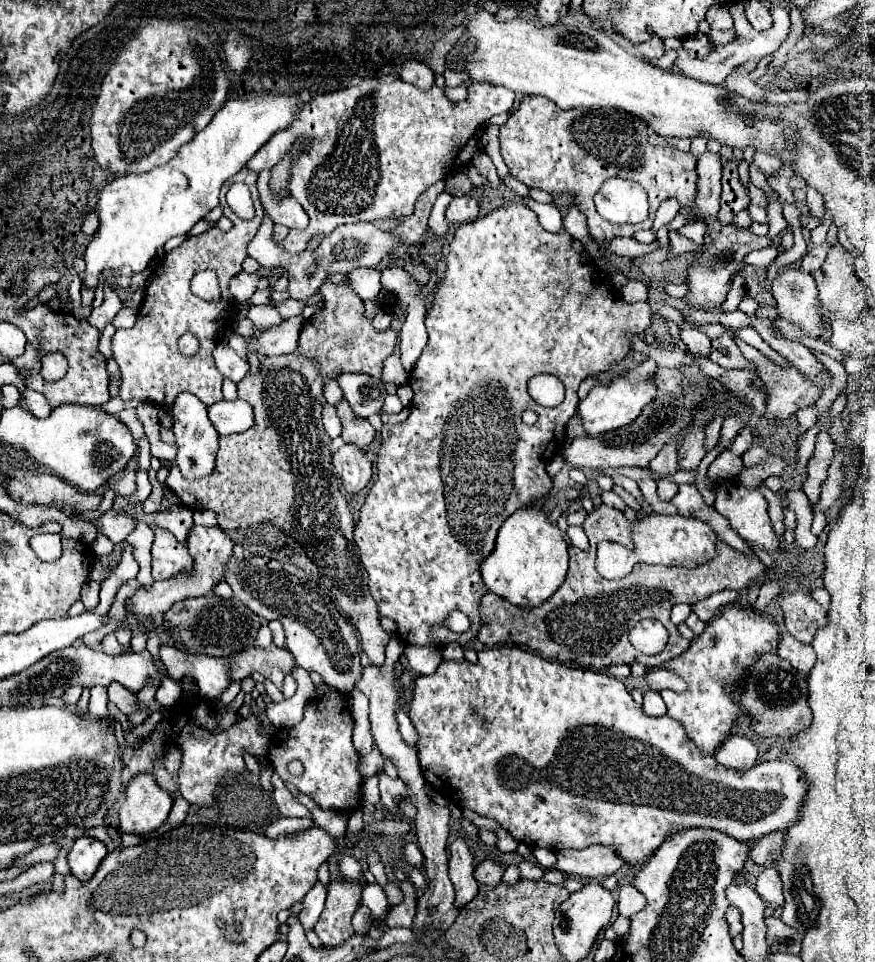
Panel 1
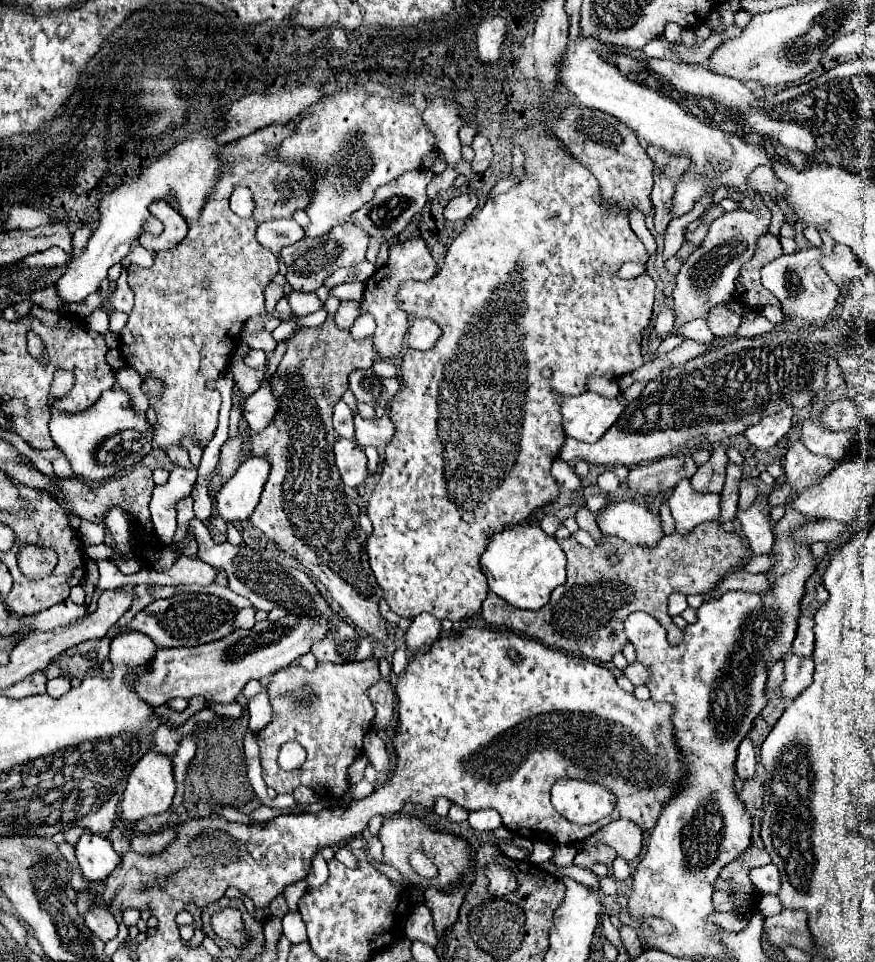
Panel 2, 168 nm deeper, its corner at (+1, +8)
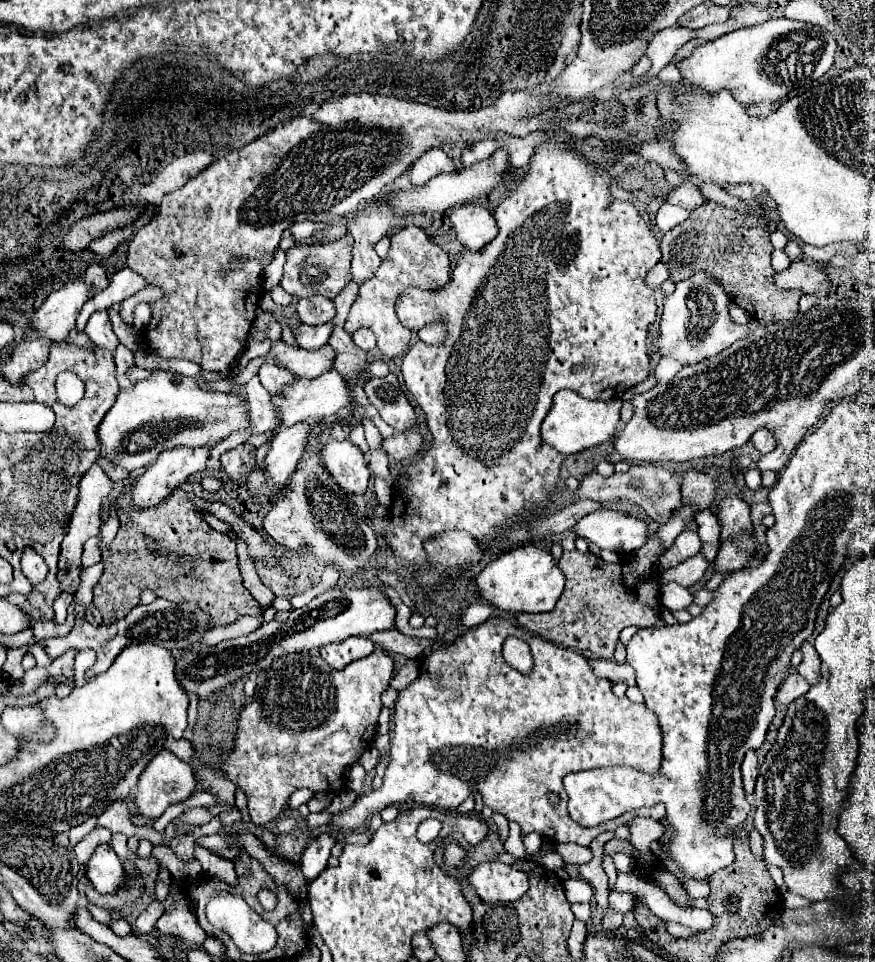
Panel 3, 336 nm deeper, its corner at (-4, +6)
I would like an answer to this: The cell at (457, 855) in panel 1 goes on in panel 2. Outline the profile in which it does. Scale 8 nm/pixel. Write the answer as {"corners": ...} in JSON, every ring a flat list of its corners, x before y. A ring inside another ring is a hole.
{"corners":[[459,886,459,888,453,888,451,892,435,892,435,890,423,892,423,904,431,908,433,926,439,938,445,934,447,928,451,928,457,922,457,914,467,890,469,890,467,886]]}

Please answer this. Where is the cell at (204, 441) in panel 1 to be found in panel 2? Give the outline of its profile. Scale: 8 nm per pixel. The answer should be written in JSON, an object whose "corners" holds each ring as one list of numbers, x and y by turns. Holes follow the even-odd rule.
{"corners":[[175,466,169,482,165,486,157,486,153,490,153,498,149,504,151,506,151,520,153,520,153,526,155,526,159,540,165,546,173,544,173,536,177,530,175,504,191,494,191,490,195,486,195,478,197,478,197,468,185,470,181,466]]}

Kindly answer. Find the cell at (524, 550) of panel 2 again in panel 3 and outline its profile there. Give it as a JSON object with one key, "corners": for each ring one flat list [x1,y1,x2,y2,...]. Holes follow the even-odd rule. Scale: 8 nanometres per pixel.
{"corners":[[522,544,510,552,502,552,492,560,476,578,480,594,500,610,506,612,548,612,554,608,556,600,564,590,564,572,558,566,558,560,548,550,540,550,534,544]]}

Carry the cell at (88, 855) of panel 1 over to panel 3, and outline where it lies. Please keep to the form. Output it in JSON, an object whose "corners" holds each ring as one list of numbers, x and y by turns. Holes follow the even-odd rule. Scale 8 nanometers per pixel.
{"corners":[[100,844,86,866,86,876,102,894,114,894,124,882,124,866,110,844]]}

